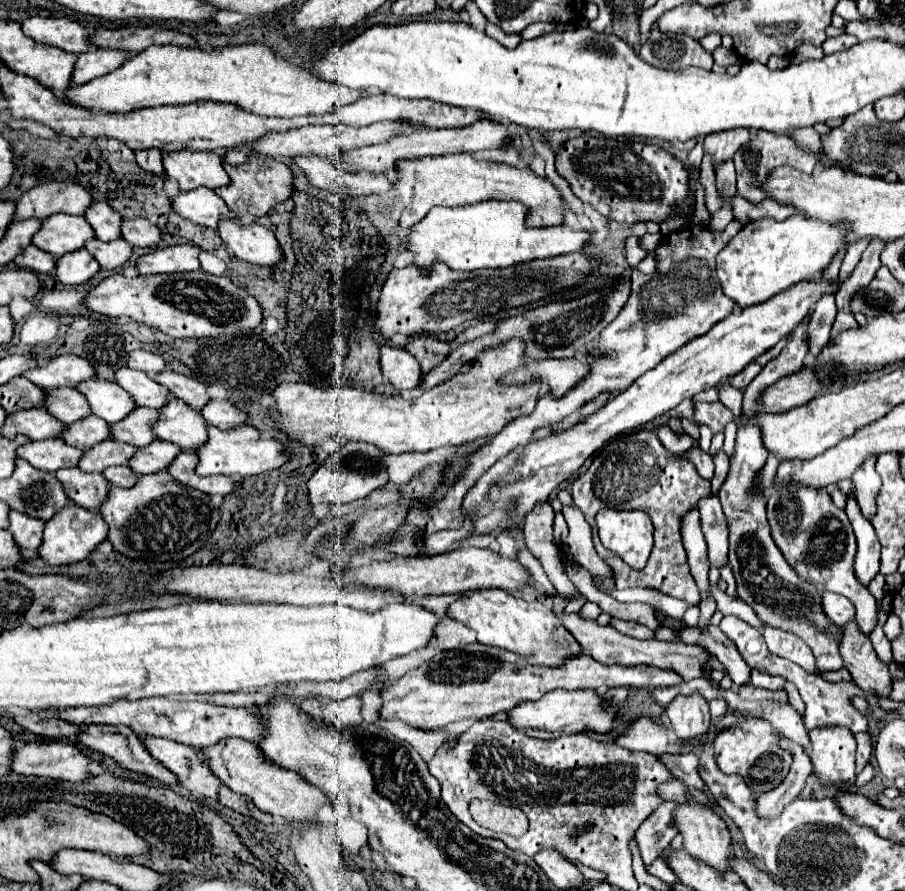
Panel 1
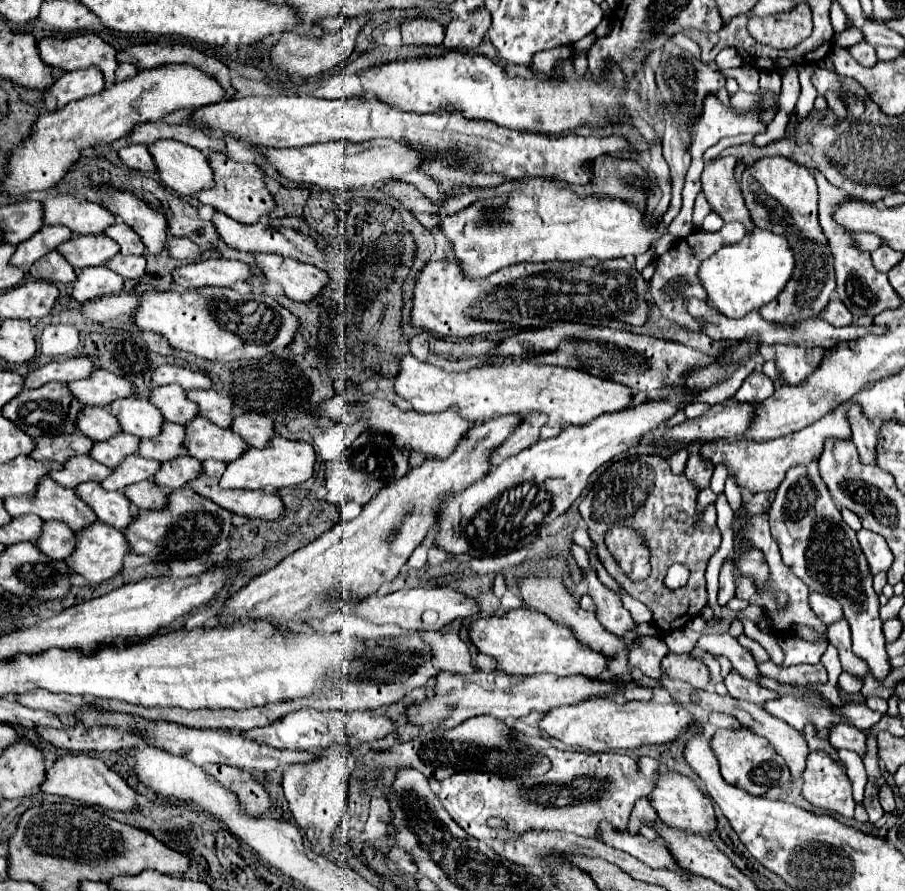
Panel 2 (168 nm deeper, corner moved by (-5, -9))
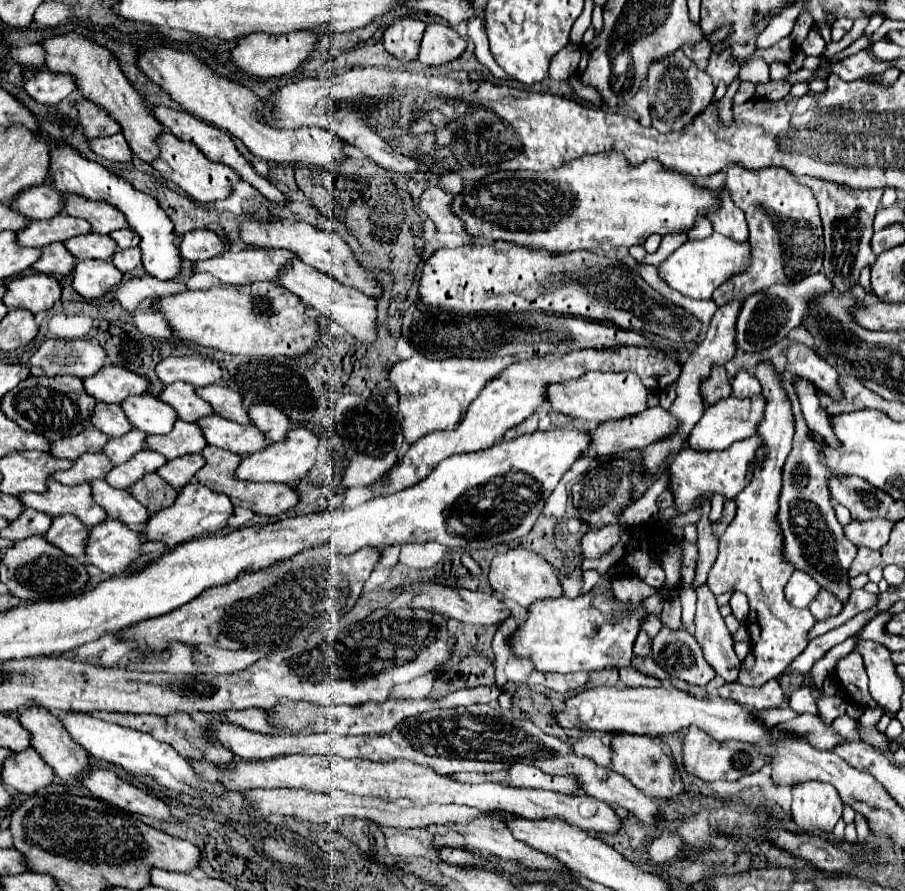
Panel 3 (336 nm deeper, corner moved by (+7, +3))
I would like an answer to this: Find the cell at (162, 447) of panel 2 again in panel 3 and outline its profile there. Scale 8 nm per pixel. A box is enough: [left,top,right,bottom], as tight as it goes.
[145,420,207,460]

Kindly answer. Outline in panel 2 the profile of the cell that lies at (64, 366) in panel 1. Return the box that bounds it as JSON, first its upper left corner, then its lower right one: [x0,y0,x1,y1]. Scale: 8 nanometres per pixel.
[69,370,135,406]

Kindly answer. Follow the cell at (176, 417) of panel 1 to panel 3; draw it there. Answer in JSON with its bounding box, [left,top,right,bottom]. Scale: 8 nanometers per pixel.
[197,414,269,456]

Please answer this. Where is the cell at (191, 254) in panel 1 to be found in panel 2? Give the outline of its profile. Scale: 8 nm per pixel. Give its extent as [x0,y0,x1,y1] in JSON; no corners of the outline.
[173,258,253,290]

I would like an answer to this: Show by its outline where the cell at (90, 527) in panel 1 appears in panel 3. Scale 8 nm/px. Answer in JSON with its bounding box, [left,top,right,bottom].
[85,518,139,576]

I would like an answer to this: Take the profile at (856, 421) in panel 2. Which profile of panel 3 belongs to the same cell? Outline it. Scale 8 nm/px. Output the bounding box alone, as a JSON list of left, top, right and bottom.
[785,344,843,402]

